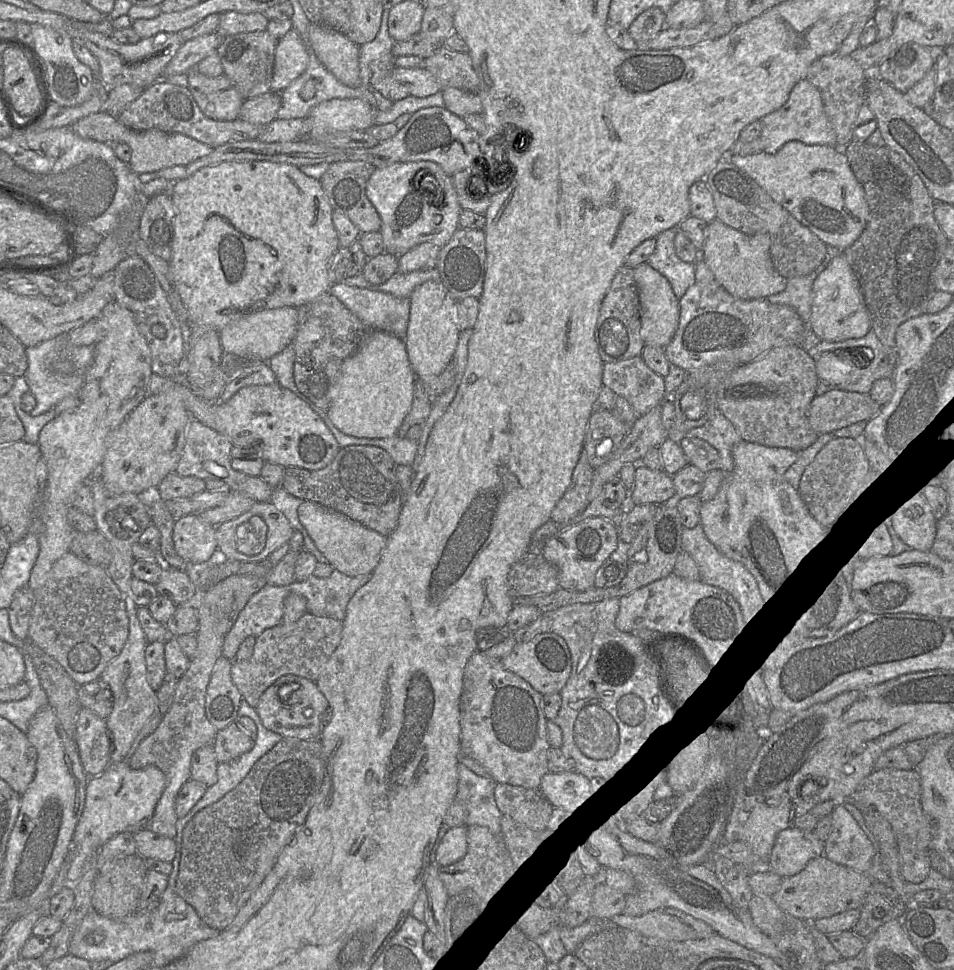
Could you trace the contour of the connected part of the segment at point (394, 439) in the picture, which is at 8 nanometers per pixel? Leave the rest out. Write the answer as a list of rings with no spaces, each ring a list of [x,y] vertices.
[[[311,401],[307,405],[323,420],[340,447],[347,445],[373,445],[383,448],[396,465],[412,465],[417,450],[417,441],[397,434],[386,438],[358,438],[341,432],[331,421],[327,412],[322,411]]]

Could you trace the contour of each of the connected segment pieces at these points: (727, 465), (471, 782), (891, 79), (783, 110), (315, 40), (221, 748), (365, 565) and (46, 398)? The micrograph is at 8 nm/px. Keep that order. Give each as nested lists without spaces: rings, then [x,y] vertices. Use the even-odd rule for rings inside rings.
[[[720,411],[706,423],[687,432],[689,437],[697,437],[708,442],[719,453],[720,470],[729,473],[733,469],[733,447],[743,439],[732,422]]]
[[[459,762],[456,799],[466,805],[466,825],[485,826],[494,835],[501,836],[502,813],[494,797],[496,784],[492,778],[479,776]]]
[[[906,43],[892,52],[876,68],[876,74],[905,93],[934,67],[935,52],[917,43]]]
[[[807,79],[797,82],[788,100],[780,108],[761,118],[760,122],[762,125],[760,137],[764,142],[764,151],[770,154],[776,153],[789,141],[836,147],[836,134],[825,114],[820,91]]]
[[[315,23],[310,25],[309,41],[318,60],[341,83],[360,86],[359,45],[342,33]]]
[[[235,722],[218,730],[213,741],[213,749],[218,763],[237,759],[252,749],[254,740],[241,730]]]
[[[304,500],[297,510],[298,518],[317,549],[326,557],[329,564],[348,576],[372,573],[379,563],[386,545],[386,537],[367,528],[343,513],[317,502]]]
[[[68,334],[27,347],[25,352],[28,367],[24,377],[30,392],[36,399],[36,406],[30,414],[34,417],[54,408],[57,403],[67,396],[78,396],[84,383],[84,375],[94,357],[93,346],[72,345]]]

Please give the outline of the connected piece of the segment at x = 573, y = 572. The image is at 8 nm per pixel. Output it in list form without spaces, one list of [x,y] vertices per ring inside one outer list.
[[[591,517],[549,537],[542,543],[540,552],[557,569],[560,588],[585,591],[594,587],[597,570],[617,546],[618,528],[603,517]]]

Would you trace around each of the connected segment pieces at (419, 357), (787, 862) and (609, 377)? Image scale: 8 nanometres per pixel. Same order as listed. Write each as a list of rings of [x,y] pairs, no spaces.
[[[441,280],[426,281],[409,296],[409,319],[405,336],[408,359],[416,375],[438,375],[451,361],[458,342],[454,299]]]
[[[789,827],[780,831],[767,861],[767,869],[775,872],[783,878],[790,877],[801,872],[814,858],[824,855],[825,842],[819,840],[812,831],[804,831],[796,827]]]
[[[641,356],[604,363],[602,382],[624,397],[637,415],[643,415],[666,398],[664,378],[652,371]]]

